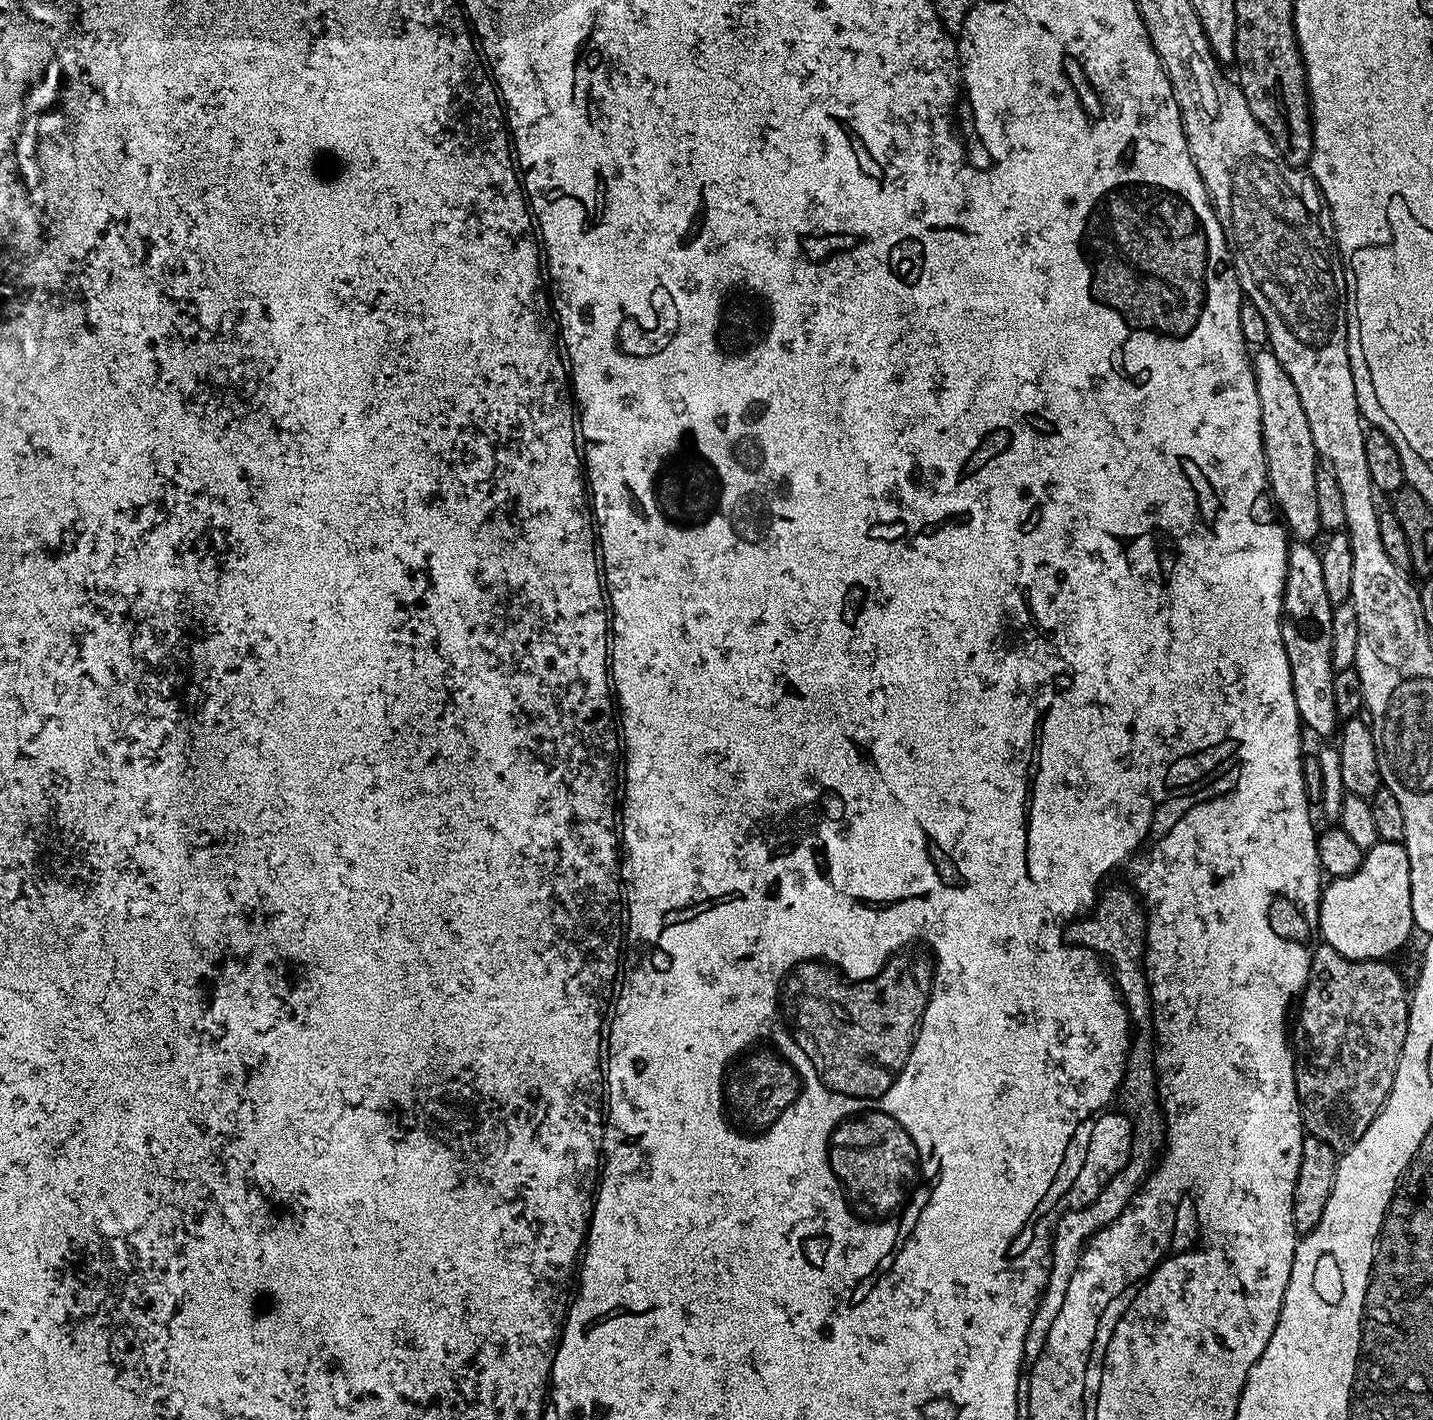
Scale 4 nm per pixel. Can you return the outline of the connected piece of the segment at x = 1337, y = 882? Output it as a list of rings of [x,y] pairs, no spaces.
[[[1380,840],[1371,849],[1365,851],[1364,861],[1358,866],[1358,870],[1354,870],[1354,874],[1349,876],[1337,876],[1329,879],[1323,885],[1320,893],[1320,922],[1318,925],[1318,932],[1322,935],[1323,943],[1334,946],[1334,950],[1338,954],[1342,954],[1351,960],[1388,960],[1392,955],[1411,938],[1414,933],[1414,925],[1412,923],[1412,911],[1410,910],[1410,858],[1406,858],[1406,850],[1403,843],[1395,844],[1394,842],[1386,842]]]

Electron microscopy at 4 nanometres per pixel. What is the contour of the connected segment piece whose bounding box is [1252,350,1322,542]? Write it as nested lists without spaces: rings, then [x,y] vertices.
[[[1271,350],[1257,351],[1252,356],[1252,369],[1262,414],[1262,446],[1266,454],[1270,495],[1291,539],[1315,541],[1315,536],[1322,532],[1314,490],[1318,457],[1314,434],[1310,434],[1310,422],[1306,422],[1306,410],[1302,410],[1302,398],[1298,398],[1290,374],[1282,370],[1282,362],[1278,362]]]

